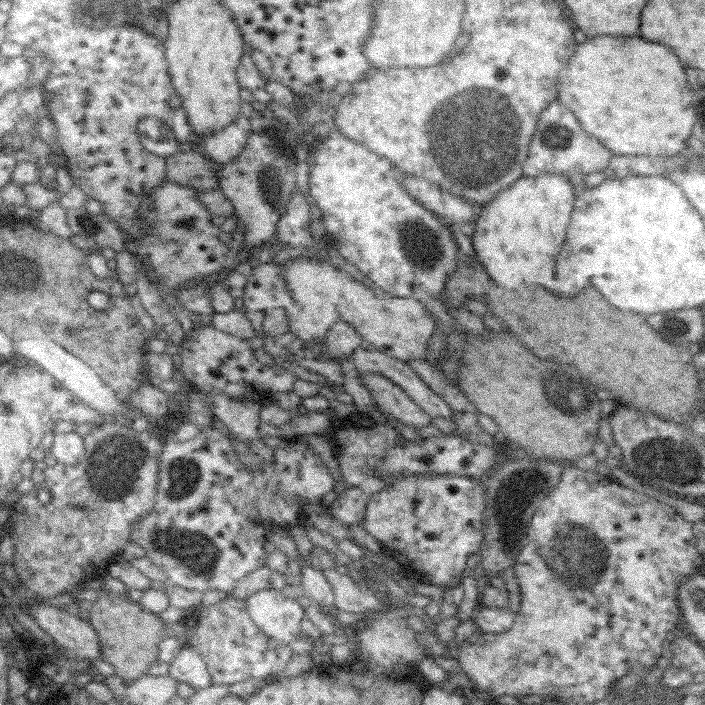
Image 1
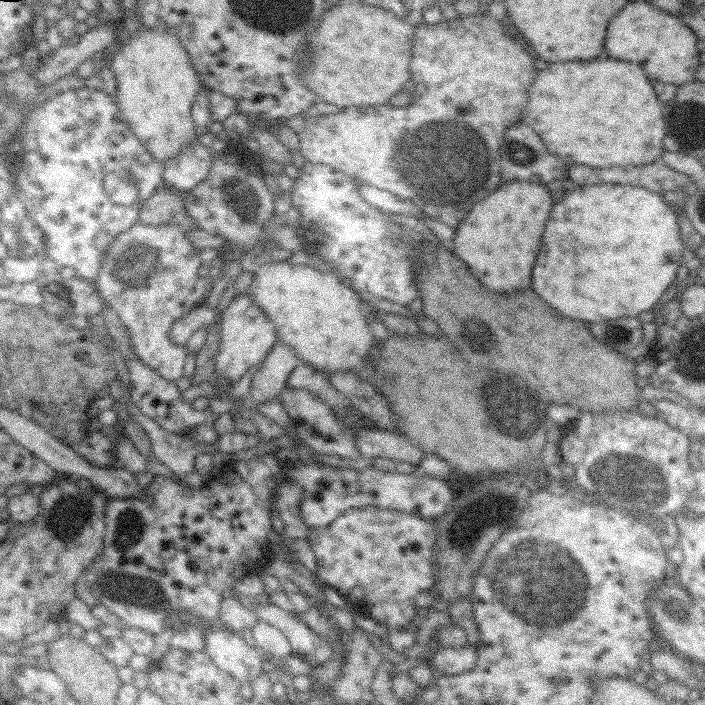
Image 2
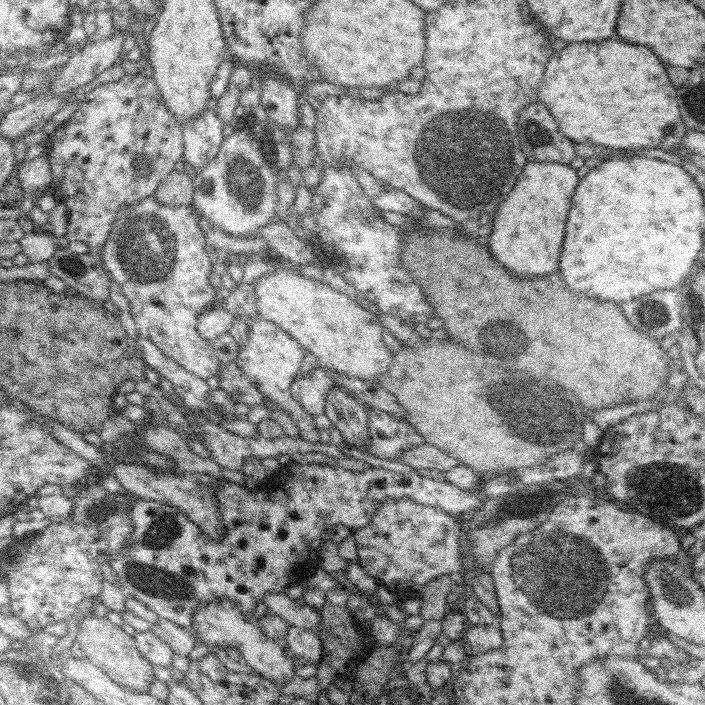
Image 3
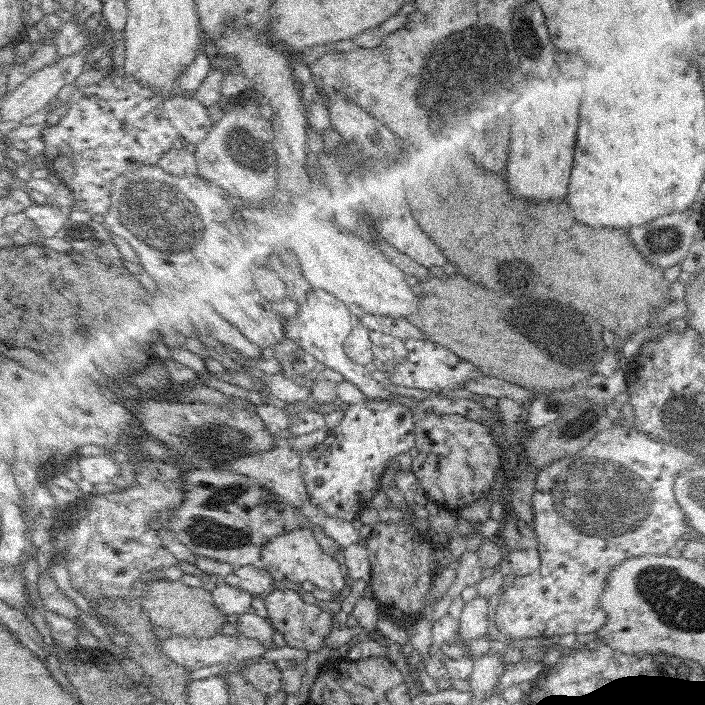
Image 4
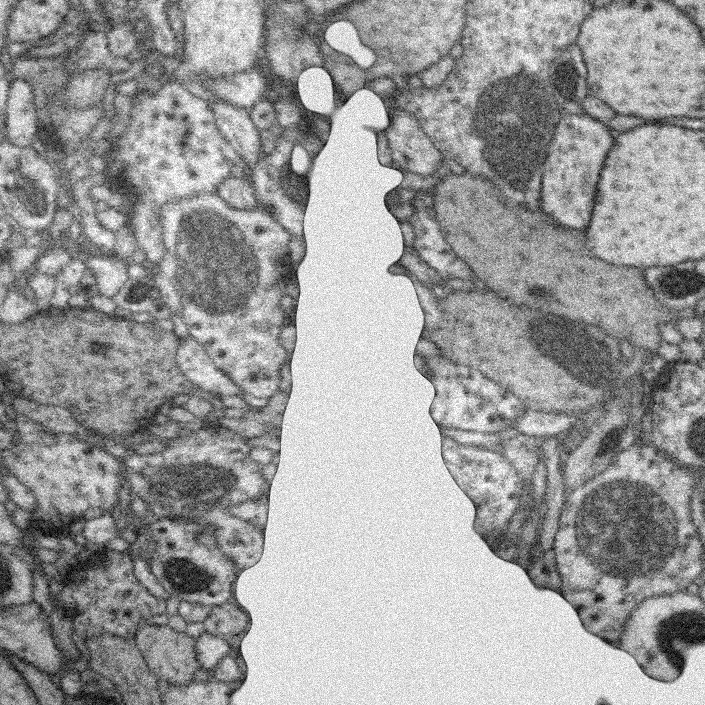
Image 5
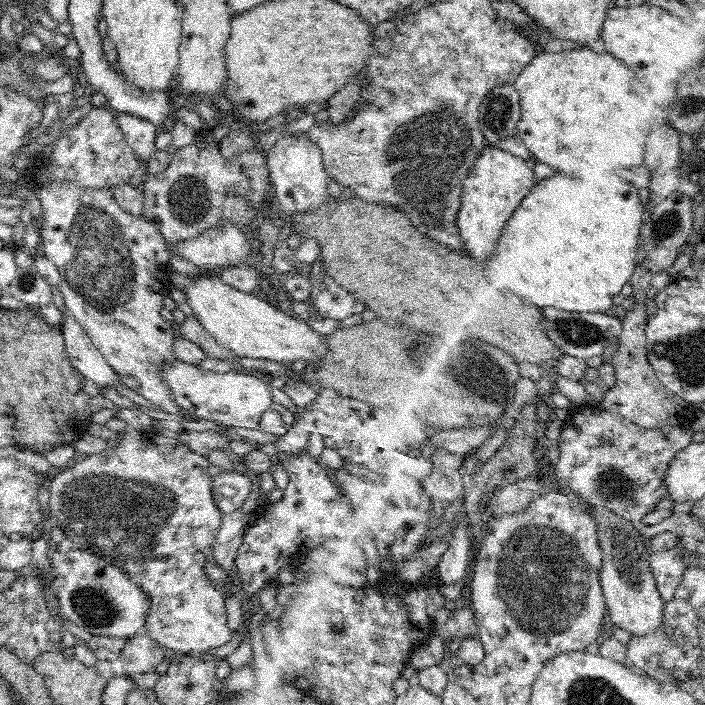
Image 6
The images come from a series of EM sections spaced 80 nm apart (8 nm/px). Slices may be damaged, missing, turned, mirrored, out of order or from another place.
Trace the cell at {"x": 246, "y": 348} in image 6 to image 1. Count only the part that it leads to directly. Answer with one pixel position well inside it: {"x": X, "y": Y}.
{"x": 384, "y": 311}

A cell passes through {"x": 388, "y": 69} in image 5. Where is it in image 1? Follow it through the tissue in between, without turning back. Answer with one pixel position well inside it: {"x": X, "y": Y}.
{"x": 421, "y": 13}

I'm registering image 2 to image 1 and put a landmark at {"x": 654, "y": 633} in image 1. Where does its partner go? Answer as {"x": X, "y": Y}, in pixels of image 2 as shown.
{"x": 637, "y": 655}

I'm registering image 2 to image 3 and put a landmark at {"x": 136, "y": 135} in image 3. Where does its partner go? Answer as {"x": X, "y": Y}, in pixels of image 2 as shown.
{"x": 108, "y": 156}

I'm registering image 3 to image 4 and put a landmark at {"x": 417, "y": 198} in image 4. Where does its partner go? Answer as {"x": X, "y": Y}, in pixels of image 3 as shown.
{"x": 400, "y": 252}

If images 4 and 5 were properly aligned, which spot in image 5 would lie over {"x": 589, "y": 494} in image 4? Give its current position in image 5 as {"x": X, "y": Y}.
{"x": 613, "y": 525}

